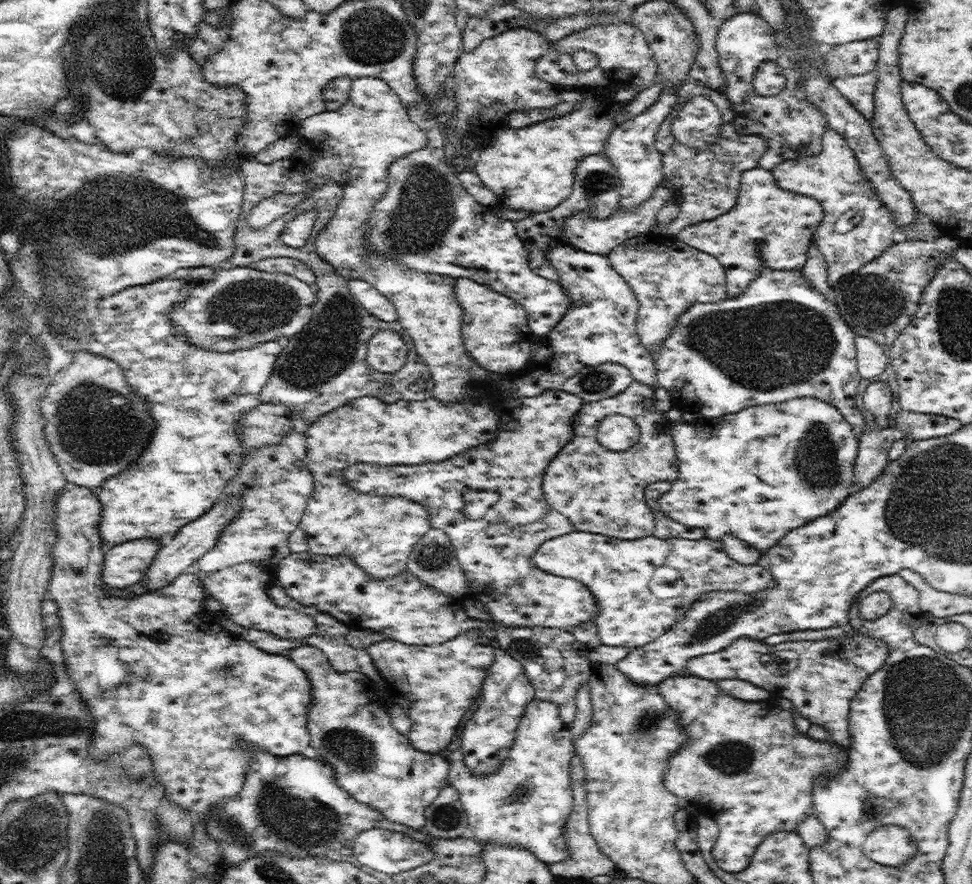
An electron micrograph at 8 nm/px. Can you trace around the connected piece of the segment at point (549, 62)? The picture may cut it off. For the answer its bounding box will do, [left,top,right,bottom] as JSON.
[461,4,609,90]

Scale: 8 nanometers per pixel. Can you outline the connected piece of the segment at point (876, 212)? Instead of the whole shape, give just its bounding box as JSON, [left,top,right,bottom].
[771,128,897,288]

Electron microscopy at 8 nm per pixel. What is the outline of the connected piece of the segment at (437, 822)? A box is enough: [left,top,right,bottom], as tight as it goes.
[423,786,469,838]

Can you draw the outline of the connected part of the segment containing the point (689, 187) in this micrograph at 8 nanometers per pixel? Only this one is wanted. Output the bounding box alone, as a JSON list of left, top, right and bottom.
[651,76,767,238]

